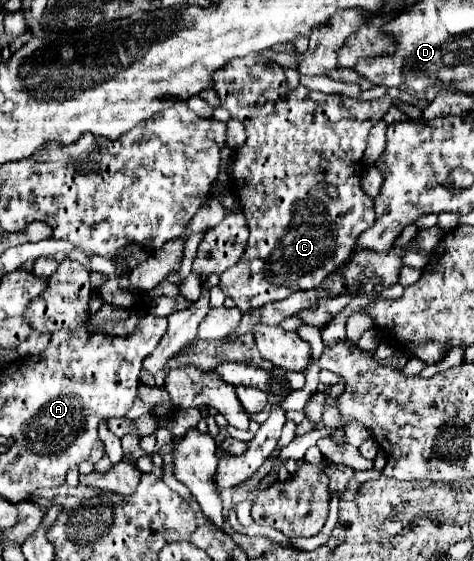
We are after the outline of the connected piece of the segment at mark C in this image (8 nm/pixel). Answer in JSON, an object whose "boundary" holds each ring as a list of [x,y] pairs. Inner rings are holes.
{"boundary":[[[249,54],[249,56],[243,56],[243,58],[233,60],[233,64],[229,64],[229,68],[223,68],[221,72],[217,72],[217,76],[213,76],[213,84],[215,84],[213,88],[217,90],[217,94],[221,98],[221,104],[229,110],[229,114],[233,118],[241,120],[245,124],[245,130],[247,130],[247,142],[245,142],[245,146],[235,152],[233,176],[235,174],[243,174],[245,176],[245,182],[239,182],[237,180],[237,198],[241,202],[241,208],[243,208],[245,218],[249,220],[249,232],[251,232],[251,236],[249,236],[249,244],[245,248],[245,256],[241,256],[241,260],[233,268],[229,268],[229,270],[225,270],[221,274],[219,286],[225,292],[225,296],[229,296],[229,298],[235,300],[235,304],[237,304],[237,308],[241,312],[249,312],[249,310],[255,310],[255,308],[263,308],[269,302],[283,300],[283,298],[287,298],[293,292],[317,288],[317,284],[321,284],[325,280],[325,276],[329,276],[329,272],[337,270],[349,258],[349,252],[351,252],[357,236],[375,224],[377,218],[375,218],[375,210],[373,210],[373,200],[361,190],[361,172],[363,172],[361,158],[363,158],[363,152],[367,148],[369,130],[373,128],[373,124],[377,124],[379,120],[383,120],[383,116],[387,114],[387,110],[391,108],[393,102],[391,102],[389,96],[383,96],[381,100],[371,100],[371,102],[357,102],[355,98],[347,98],[347,96],[341,98],[341,96],[333,96],[333,94],[311,92],[305,86],[297,86],[295,90],[291,90],[287,86],[283,68],[279,64],[275,64],[275,62],[271,62],[271,60],[265,60],[259,54]],[[329,184],[339,190],[339,196],[337,198],[329,198],[327,196],[325,186],[329,186]]]}

